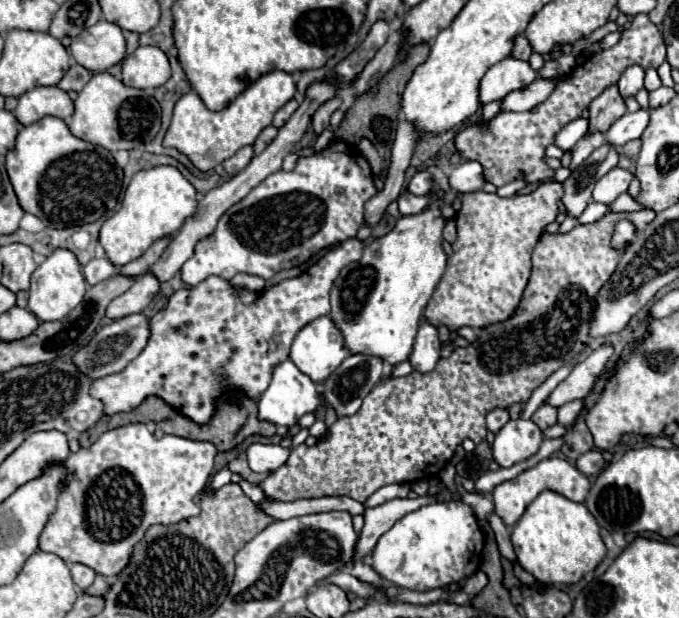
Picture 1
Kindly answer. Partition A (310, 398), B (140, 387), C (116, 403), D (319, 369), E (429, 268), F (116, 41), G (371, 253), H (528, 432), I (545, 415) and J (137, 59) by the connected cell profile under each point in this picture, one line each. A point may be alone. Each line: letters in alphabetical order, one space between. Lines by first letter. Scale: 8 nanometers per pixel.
A
B C
D
E G
F
H
I
J

